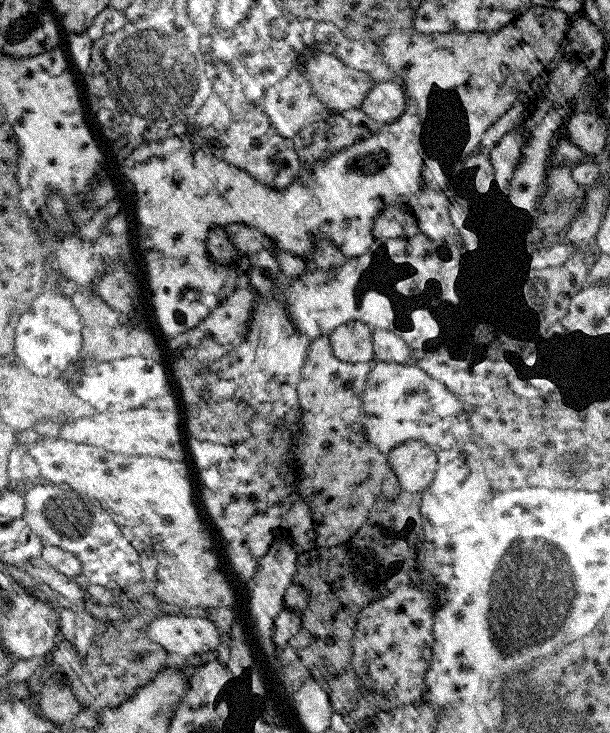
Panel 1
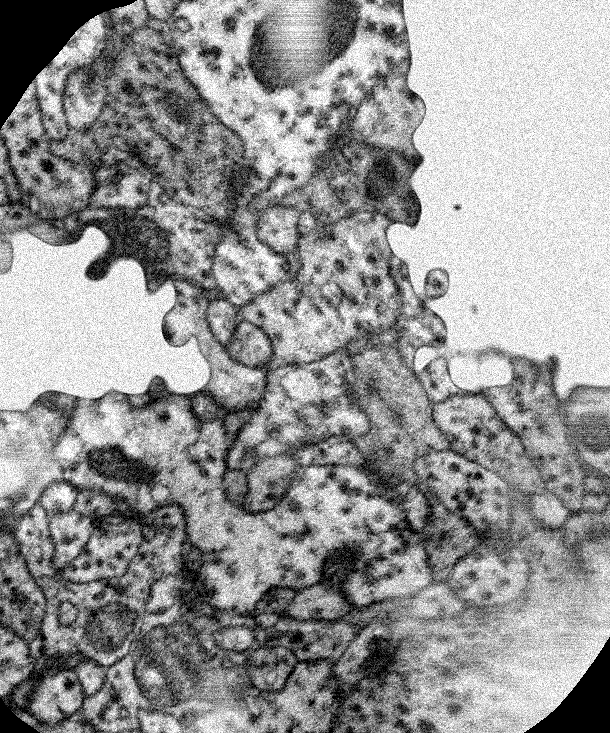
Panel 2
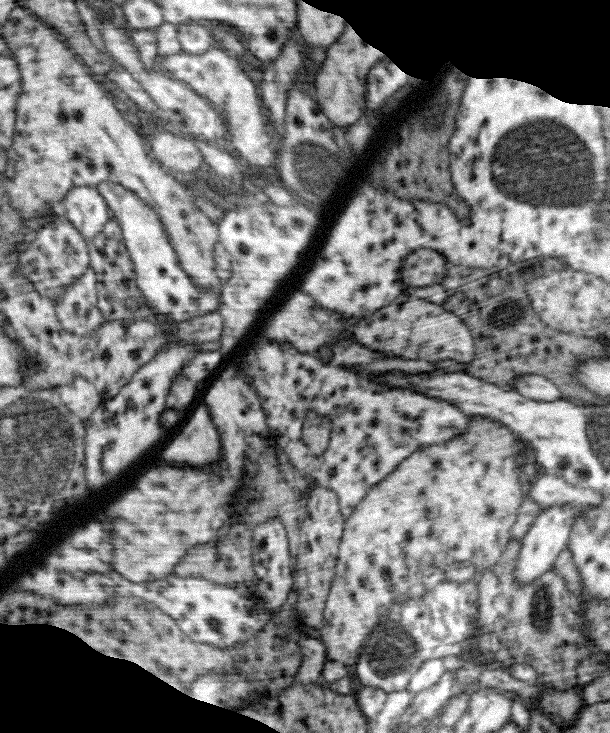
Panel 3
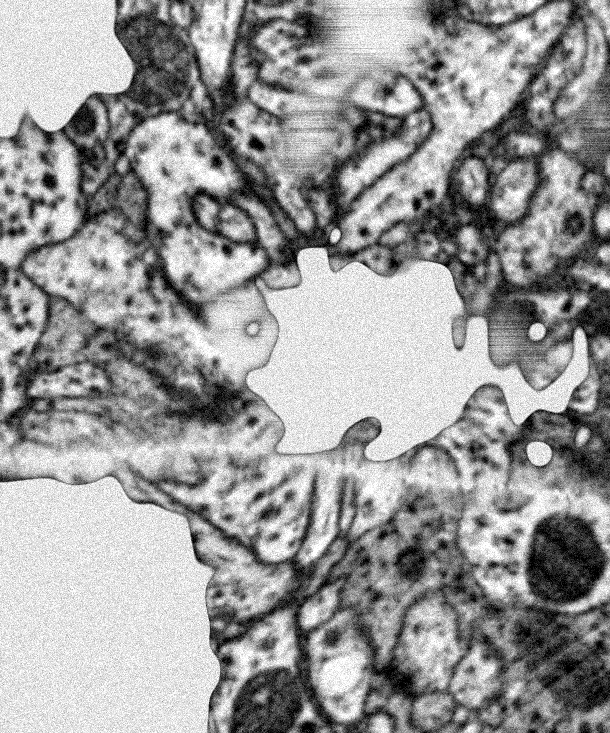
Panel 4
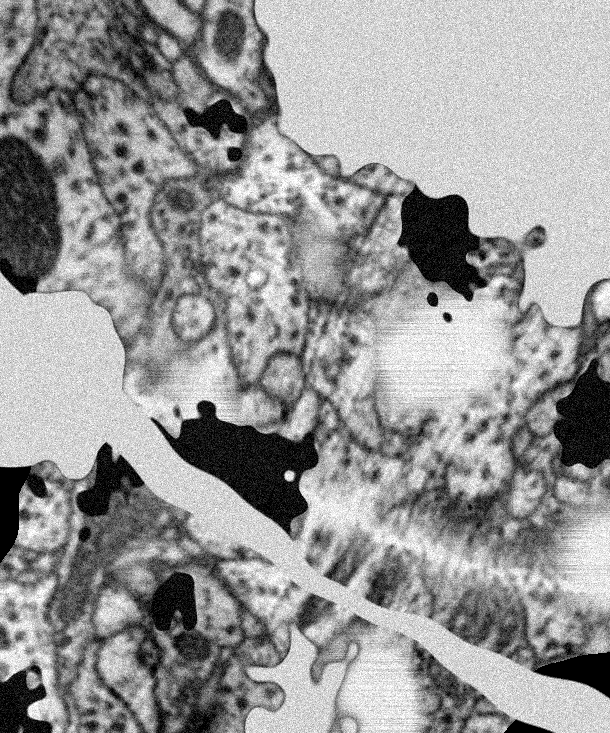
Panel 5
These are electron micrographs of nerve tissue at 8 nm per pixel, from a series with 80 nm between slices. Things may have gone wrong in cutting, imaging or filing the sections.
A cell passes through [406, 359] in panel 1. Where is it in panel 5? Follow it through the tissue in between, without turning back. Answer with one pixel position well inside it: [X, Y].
[251, 404]

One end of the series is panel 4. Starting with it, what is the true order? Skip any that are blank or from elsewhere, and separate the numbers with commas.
4, 3, 1, 2, 5

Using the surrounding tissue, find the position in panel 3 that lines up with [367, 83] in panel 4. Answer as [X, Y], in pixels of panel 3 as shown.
[79, 227]

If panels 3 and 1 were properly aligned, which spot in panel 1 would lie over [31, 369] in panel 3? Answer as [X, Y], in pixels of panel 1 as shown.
[221, 65]

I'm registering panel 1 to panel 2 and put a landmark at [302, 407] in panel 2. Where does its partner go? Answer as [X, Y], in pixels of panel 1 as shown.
[272, 341]

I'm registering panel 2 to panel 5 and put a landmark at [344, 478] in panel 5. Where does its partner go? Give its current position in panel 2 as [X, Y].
[194, 448]

